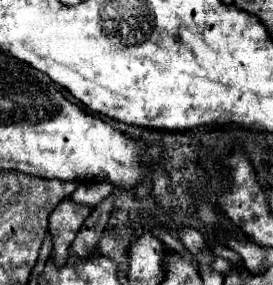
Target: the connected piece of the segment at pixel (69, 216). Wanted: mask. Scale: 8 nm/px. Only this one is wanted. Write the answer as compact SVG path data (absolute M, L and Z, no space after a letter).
M64 198L58 208L50 216L50 234L54 244L54 262L56 266L64 266L68 260L68 248L76 238L82 222L92 212L86 204L76 204L70 198Z

